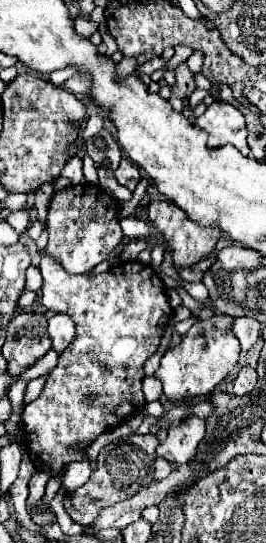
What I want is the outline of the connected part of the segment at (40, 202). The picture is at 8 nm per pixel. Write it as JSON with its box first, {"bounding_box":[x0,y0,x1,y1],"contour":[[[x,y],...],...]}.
{"bounding_box":[34,190,51,227],"contour":[[[41,190],[36,193],[34,207],[37,210],[37,220],[42,222],[46,227],[46,216],[51,198],[44,194]]]}

